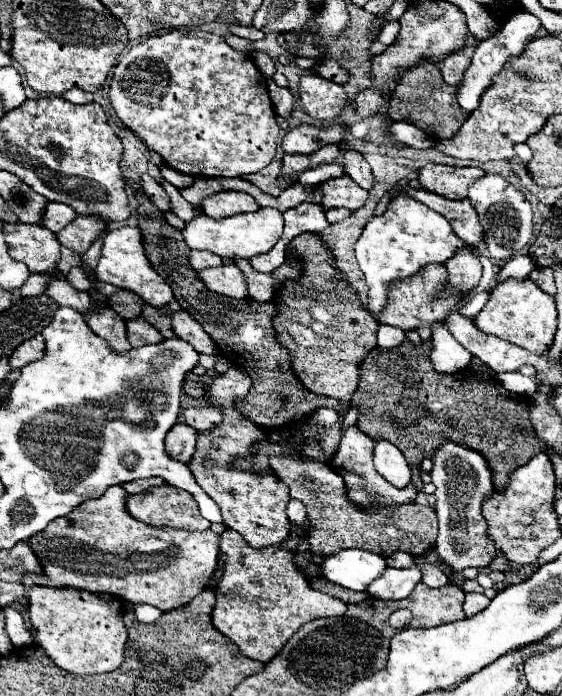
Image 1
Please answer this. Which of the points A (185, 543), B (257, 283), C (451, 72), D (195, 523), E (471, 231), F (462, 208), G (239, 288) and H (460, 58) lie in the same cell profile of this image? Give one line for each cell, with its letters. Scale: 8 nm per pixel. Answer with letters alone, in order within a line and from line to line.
A
B
C H
D
E F
G

